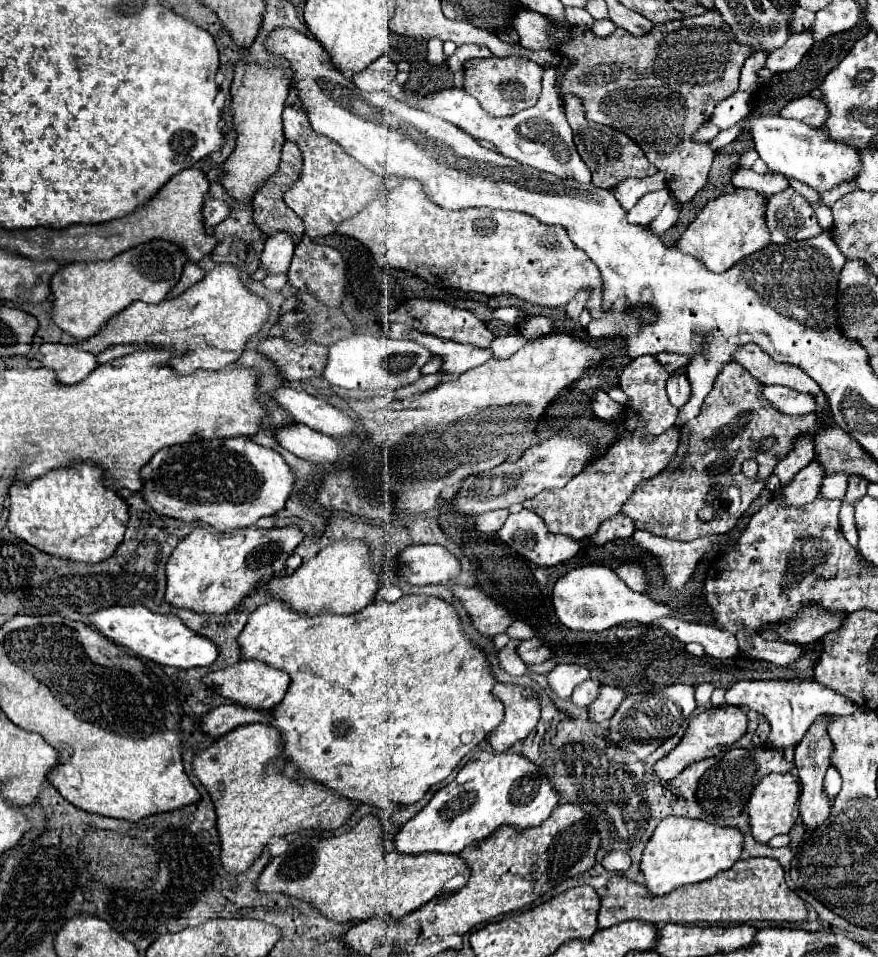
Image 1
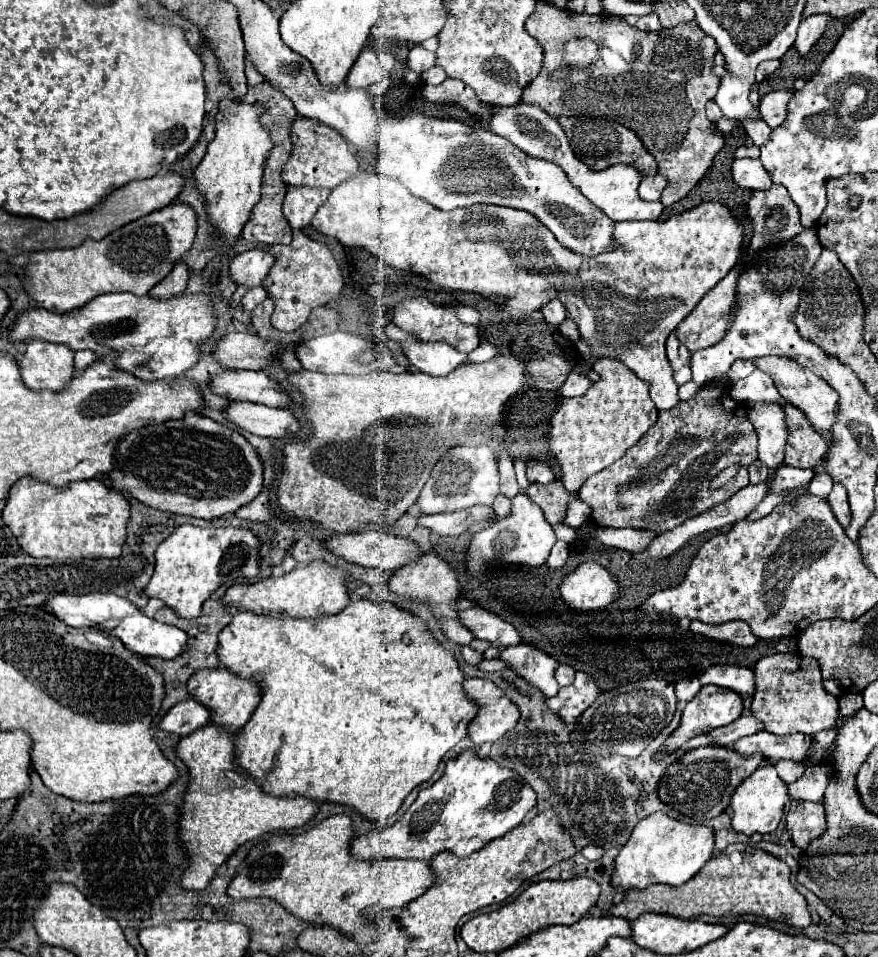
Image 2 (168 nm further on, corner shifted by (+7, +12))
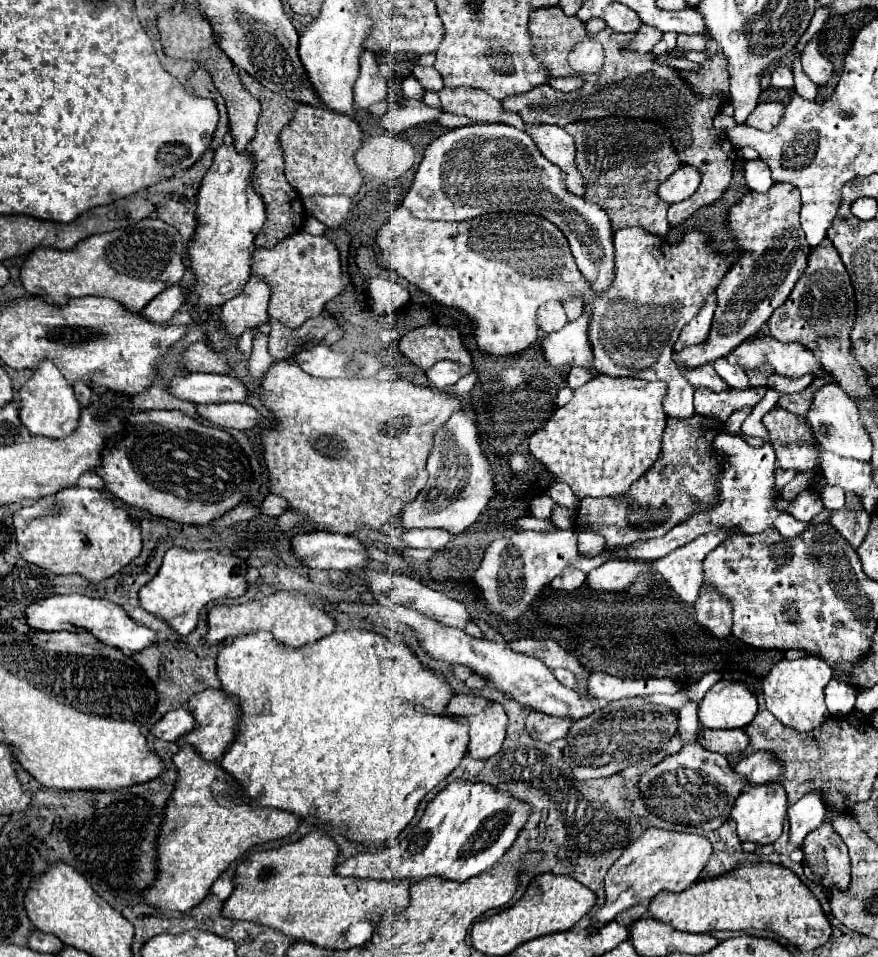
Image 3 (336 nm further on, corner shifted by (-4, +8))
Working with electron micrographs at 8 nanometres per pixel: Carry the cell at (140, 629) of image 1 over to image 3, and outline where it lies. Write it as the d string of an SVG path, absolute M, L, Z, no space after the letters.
M68 594L68 596L50 596L38 602L32 602L24 610L24 618L30 628L42 630L42 632L54 632L54 630L68 630L68 632L90 632L94 638L98 638L106 646L120 648L122 652L140 652L150 644L156 644L156 632L148 630L146 626L140 626L124 614L124 608L114 606L108 600L100 598L88 598L82 594Z

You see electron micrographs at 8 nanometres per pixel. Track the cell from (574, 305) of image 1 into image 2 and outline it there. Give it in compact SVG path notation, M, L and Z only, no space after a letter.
M551 300L549 304L543 306L543 318L553 326L559 326L567 318L567 314L569 314L569 310L567 310L567 306L563 302Z

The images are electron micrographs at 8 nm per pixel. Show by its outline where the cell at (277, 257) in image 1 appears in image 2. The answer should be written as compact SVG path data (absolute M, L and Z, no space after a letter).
M253 248L233 258L231 276L237 284L247 284L249 288L253 288L265 280L273 264L275 260L273 260L273 254L269 254L269 250Z

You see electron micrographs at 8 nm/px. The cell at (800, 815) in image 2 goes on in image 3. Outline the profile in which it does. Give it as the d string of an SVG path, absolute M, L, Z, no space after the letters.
M828 810L828 822L820 830L814 830L804 840L804 874L822 890L848 890L850 886L850 856L842 838L832 830L832 818L838 812Z

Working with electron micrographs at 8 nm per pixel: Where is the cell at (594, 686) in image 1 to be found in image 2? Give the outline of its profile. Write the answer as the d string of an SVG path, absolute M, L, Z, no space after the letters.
M559 666L555 672L555 678L559 686L569 686L575 680L575 668L573 666Z

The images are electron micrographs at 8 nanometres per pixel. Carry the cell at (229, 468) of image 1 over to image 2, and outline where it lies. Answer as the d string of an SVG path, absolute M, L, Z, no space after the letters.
M189 414L189 418L145 426L125 436L117 444L115 470L109 478L117 490L129 490L145 506L213 520L255 500L263 488L263 460L237 430L207 416Z

